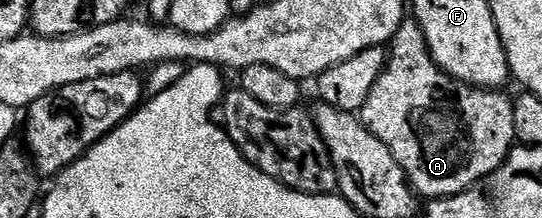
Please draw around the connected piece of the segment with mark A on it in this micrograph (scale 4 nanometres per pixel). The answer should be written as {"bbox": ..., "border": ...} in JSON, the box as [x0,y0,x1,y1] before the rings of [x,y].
{"bbox":[359,21,515,201],"border":[[[406,21],[393,34],[385,72],[375,81],[367,97],[367,105],[360,109],[359,118],[372,135],[379,137],[379,141],[391,149],[418,196],[425,198],[426,195],[426,200],[432,201],[476,187],[505,163],[505,158],[515,146],[515,117],[513,99],[501,94],[505,93],[472,87],[470,83],[448,75],[434,61],[421,26],[416,21]]]}

